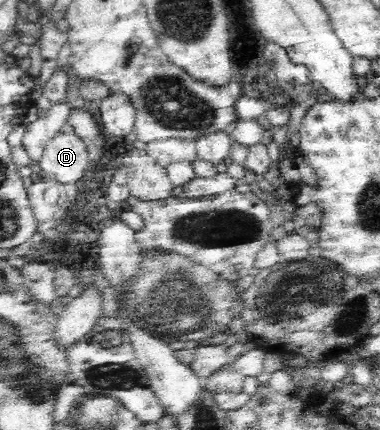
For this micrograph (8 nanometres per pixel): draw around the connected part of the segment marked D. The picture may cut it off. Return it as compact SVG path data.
M58 132L44 148L37 164L44 174L52 175L57 182L75 187L91 166L90 153L81 137L75 133Z

